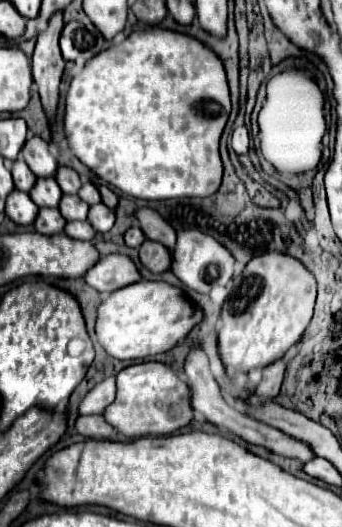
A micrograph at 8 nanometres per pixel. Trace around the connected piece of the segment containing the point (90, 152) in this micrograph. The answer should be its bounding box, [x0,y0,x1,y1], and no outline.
[63,27,231,199]

